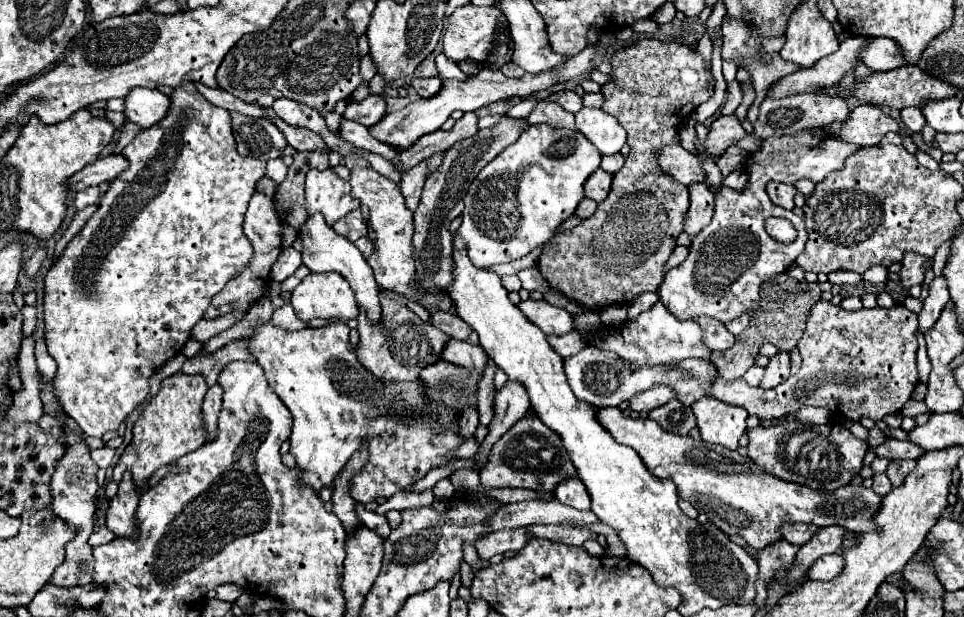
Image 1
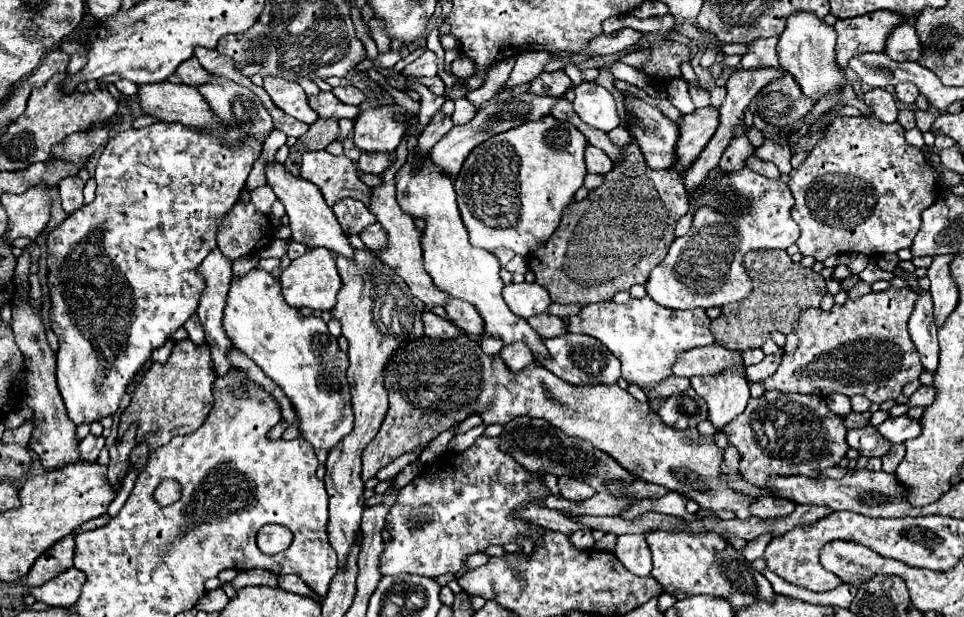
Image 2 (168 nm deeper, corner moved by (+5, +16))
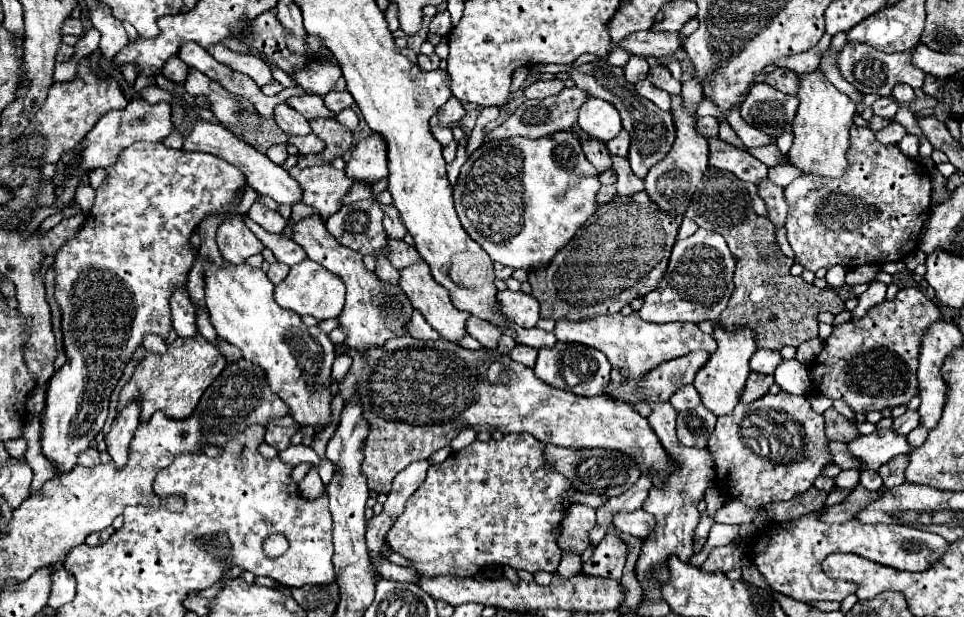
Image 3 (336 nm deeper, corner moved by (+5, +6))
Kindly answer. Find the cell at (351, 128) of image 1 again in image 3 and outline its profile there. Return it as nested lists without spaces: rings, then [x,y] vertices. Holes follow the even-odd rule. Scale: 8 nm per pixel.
[[[303,94],[303,96],[291,96],[285,100],[285,104],[289,104],[291,108],[295,108],[299,114],[303,114],[307,120],[313,120],[313,118],[329,118],[329,116],[335,116],[331,114],[331,110],[325,110],[325,104],[323,104],[323,98],[321,96],[315,96],[315,94]]]

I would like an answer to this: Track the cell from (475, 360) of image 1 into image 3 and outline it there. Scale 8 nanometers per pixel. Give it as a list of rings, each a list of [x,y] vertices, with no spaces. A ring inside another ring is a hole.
[[[413,310],[411,320],[409,320],[409,324],[407,324],[407,332],[409,332],[413,338],[417,338],[417,340],[439,340],[439,338],[441,338],[441,336],[425,322],[425,318],[423,318],[423,314],[421,314],[419,310]]]

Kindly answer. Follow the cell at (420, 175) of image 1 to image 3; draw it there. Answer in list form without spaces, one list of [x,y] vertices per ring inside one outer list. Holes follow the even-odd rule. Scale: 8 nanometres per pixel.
[[[451,96],[451,98],[439,108],[439,112],[437,112],[441,126],[447,126],[447,124],[451,124],[451,122],[461,120],[465,114],[467,114],[467,112],[465,112],[463,104],[461,104],[455,96]]]

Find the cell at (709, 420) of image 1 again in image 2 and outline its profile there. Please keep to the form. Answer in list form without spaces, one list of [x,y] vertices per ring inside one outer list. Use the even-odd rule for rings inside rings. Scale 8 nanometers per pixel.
[[[725,372],[717,376],[693,376],[693,390],[707,404],[707,420],[721,430],[737,414],[741,414],[749,400],[749,384],[739,372]]]

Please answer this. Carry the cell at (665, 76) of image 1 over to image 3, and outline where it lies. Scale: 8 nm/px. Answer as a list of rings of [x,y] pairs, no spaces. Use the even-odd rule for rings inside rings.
[[[645,192],[635,194],[633,198],[613,198],[613,202],[597,208],[593,218],[585,222],[585,226],[575,234],[575,238],[555,254],[551,264],[543,270],[529,272],[529,284],[533,288],[533,296],[541,304],[541,318],[551,320],[589,320],[603,314],[617,314],[625,304],[635,298],[649,294],[657,288],[657,282],[665,276],[667,262],[671,256],[671,248],[675,244],[675,236],[679,230],[679,222],[669,218],[669,214],[657,210],[651,198]]]

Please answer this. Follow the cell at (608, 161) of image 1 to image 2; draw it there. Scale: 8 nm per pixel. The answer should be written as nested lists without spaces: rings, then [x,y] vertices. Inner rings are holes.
[[[623,126],[611,130],[607,136],[609,136],[609,140],[611,140],[615,146],[619,146],[619,148],[623,148],[623,146],[629,142],[629,132],[627,132],[627,128],[623,128]]]

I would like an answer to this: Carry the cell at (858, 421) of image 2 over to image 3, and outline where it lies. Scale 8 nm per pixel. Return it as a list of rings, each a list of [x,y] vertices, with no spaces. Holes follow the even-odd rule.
[[[829,408],[825,414],[825,436],[829,440],[839,440],[839,442],[851,442],[853,438],[857,438],[857,430],[855,426],[841,416],[839,412],[835,412],[833,408]]]

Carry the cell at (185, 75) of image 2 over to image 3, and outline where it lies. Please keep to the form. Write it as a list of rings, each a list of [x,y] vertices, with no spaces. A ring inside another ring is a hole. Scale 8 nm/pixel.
[[[177,56],[169,58],[169,62],[165,62],[165,66],[163,66],[163,74],[165,74],[171,82],[177,82],[177,84],[185,82],[187,70],[189,70],[189,66],[187,66],[185,62],[181,62]]]

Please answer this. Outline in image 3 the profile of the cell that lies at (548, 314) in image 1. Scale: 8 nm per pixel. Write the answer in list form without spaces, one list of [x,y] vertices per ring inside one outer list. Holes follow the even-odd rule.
[[[503,290],[497,292],[497,304],[511,322],[523,328],[533,328],[539,320],[539,302],[529,294]]]

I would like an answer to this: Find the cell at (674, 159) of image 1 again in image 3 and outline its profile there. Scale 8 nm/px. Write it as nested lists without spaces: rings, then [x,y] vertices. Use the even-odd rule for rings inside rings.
[[[605,60],[589,62],[589,72],[569,68],[569,76],[581,90],[589,92],[595,98],[603,98],[603,100],[611,102],[619,110],[619,114],[623,118],[623,128],[631,134],[631,150],[627,156],[631,162],[631,170],[637,178],[645,178],[649,168],[657,160],[665,158],[665,154],[669,152],[669,146],[675,140],[675,126],[671,122],[671,114],[659,110],[651,100],[645,100],[643,96],[639,96],[635,92],[635,84],[625,80],[623,68],[609,66]]]

